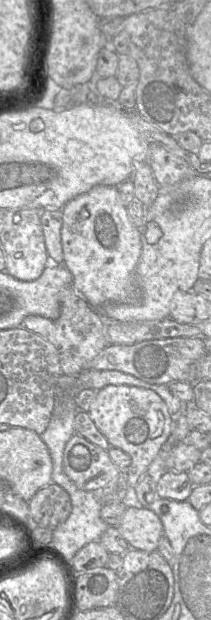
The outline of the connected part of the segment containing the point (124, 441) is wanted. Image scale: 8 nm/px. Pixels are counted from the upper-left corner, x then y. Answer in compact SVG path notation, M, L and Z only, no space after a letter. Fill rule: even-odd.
M107 385L97 391L88 414L110 447L118 448L130 456L131 465L126 476L130 487L135 488L140 479L153 470L153 462L171 434L172 415L165 402L149 389Z

